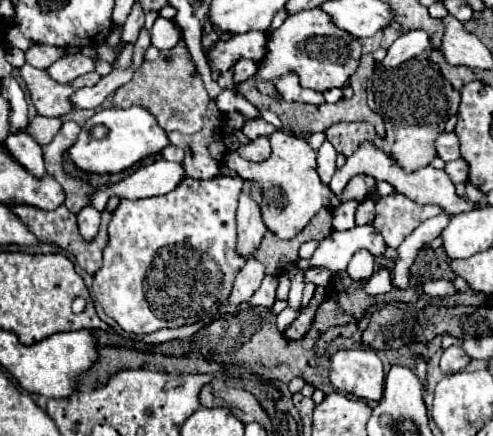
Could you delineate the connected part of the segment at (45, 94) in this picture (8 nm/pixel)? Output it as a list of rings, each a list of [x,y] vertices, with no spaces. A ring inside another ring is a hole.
[[[31,65],[21,67],[21,77],[25,79],[31,91],[31,101],[37,107],[37,113],[43,117],[63,117],[75,111],[75,105],[71,105],[71,93],[87,85],[97,85],[101,79],[101,75],[93,71],[93,73],[85,73],[83,77],[77,77],[67,85],[59,85],[49,77],[47,71],[35,69]]]

